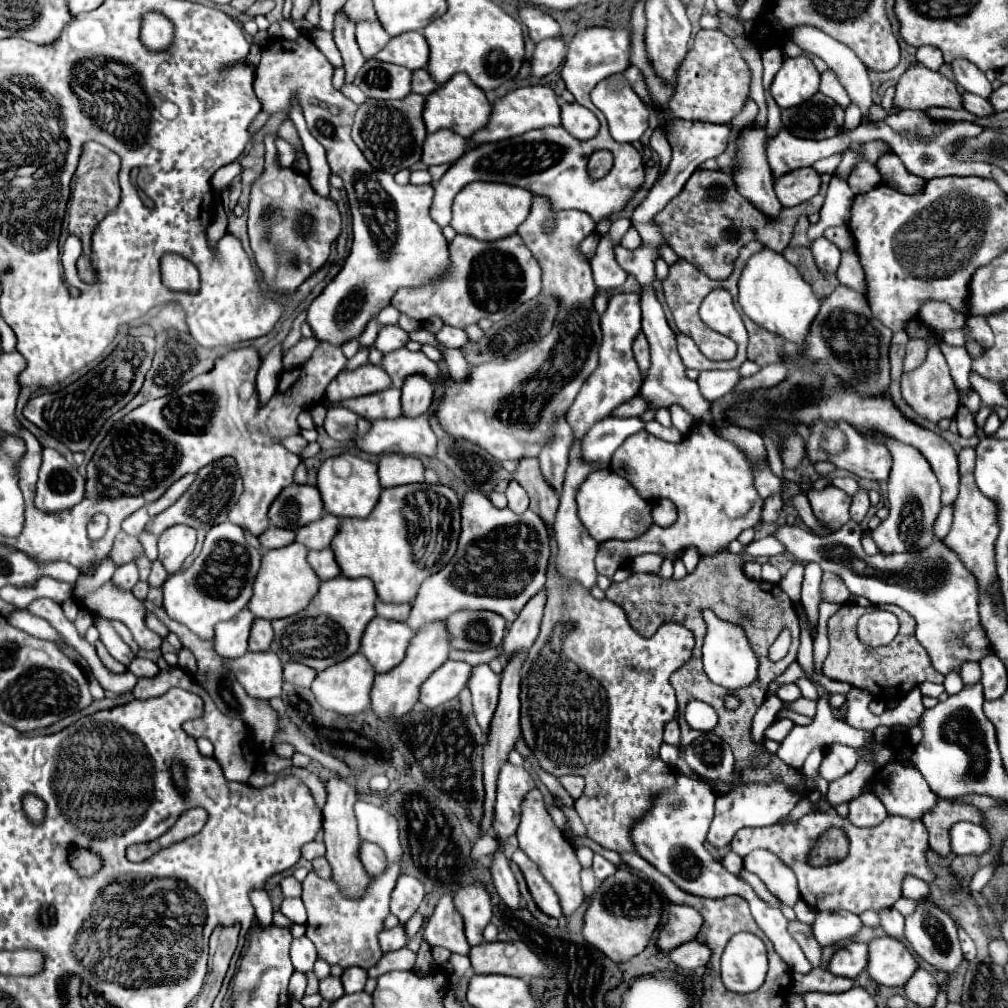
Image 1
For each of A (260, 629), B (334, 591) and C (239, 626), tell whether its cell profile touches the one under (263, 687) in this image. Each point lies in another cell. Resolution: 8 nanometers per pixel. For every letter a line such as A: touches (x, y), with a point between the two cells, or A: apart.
A: touches (258, 651)
B: touches (277, 656)
C: touches (236, 657)

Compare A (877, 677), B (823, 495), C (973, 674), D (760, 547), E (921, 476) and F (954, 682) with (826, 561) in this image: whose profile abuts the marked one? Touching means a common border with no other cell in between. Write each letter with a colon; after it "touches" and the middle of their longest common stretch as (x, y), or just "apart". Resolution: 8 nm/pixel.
A: touches (915, 635)
B: touches (842, 525)
C: touches (967, 661)
D: touches (779, 542)
E: touches (908, 553)
F: touches (951, 671)

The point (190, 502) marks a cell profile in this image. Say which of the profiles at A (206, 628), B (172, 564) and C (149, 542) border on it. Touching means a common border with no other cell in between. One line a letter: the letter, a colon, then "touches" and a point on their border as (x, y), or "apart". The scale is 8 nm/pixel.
A: touches (216, 524)
B: touches (181, 523)
C: touches (152, 532)

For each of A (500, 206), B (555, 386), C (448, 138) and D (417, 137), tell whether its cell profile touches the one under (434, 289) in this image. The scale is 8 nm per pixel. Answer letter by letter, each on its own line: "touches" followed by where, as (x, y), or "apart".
A: touches (485, 240)
B: touches (534, 257)
C: apart
D: apart

